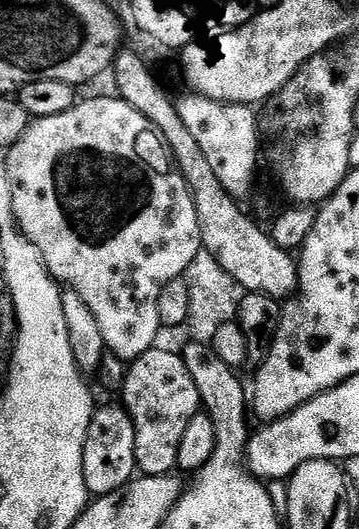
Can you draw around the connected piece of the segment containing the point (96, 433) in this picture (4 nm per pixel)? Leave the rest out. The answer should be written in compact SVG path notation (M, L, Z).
M118 405L95 408L94 418L88 427L88 439L84 443L86 490L95 498L125 490L139 472L134 418L129 408Z

